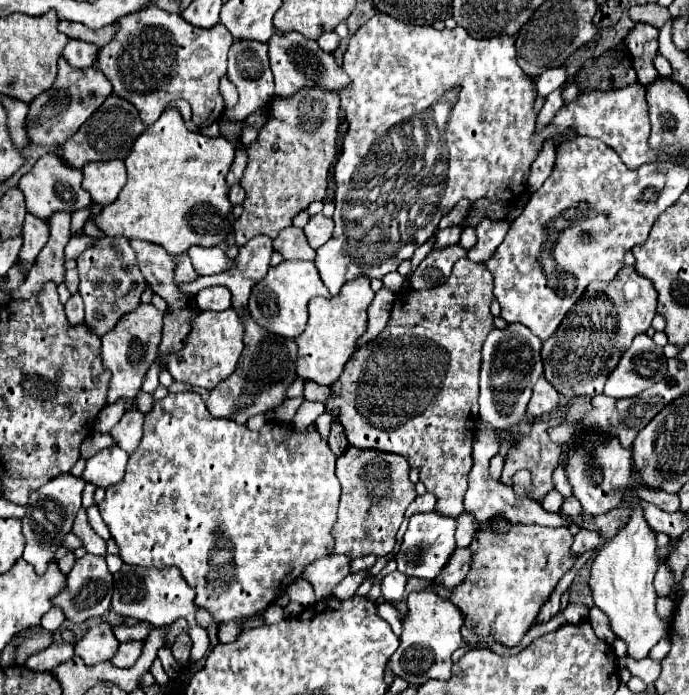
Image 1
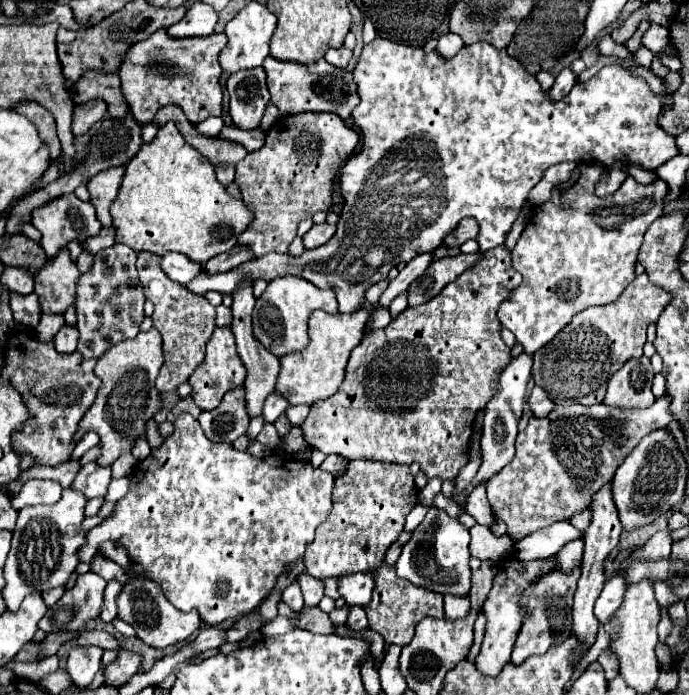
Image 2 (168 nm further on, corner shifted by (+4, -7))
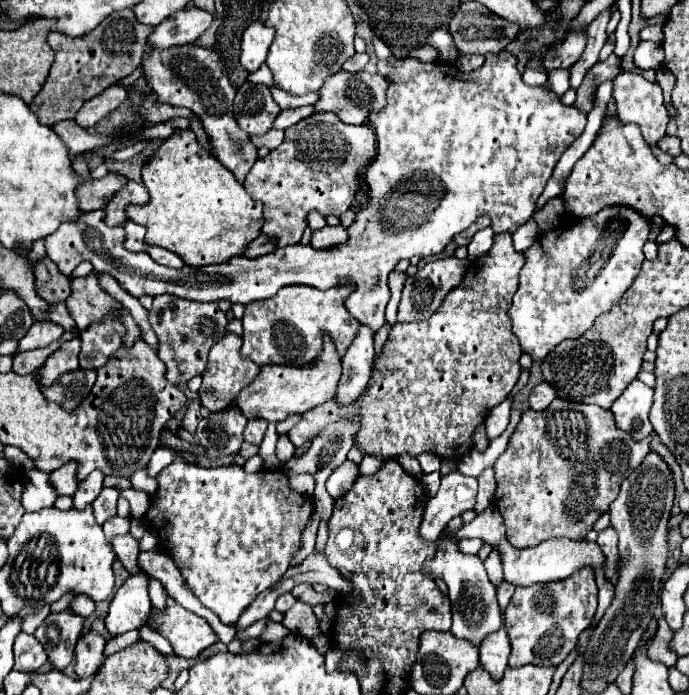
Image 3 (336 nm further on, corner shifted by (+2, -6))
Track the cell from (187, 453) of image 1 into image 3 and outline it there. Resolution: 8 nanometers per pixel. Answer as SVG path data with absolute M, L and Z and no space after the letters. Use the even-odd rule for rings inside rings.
M177 454L177 458L157 474L157 490L143 522L145 530L157 538L157 548L177 564L185 584L199 602L213 610L223 624L235 624L257 594L271 588L285 574L291 558L301 548L301 532L305 530L311 512L313 502L291 490L289 478L283 470L247 474L243 466L237 464L207 468Z

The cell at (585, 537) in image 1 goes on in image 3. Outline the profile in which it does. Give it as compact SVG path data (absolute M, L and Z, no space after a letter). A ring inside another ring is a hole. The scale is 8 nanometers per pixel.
M585 570L577 572L569 580L553 584L537 584L529 588L517 588L509 606L505 608L505 622L509 622L511 656L509 666L541 664L557 666L577 644L577 636L591 624L597 610L597 584L595 574Z

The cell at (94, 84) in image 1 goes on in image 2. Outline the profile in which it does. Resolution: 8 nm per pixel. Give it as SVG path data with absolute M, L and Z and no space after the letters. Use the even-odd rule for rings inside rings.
M103 99L89 100L73 109L73 135L83 135L107 113L107 103Z

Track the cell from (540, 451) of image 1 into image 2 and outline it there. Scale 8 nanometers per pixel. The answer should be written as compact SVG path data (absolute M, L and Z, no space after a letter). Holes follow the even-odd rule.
M663 395L647 409L617 409L607 405L571 405L571 407L555 407L547 417L531 417L525 431L517 435L515 441L515 457L513 461L501 469L487 483L487 499L491 503L493 515L507 525L507 535L517 543L529 533L547 527L555 521L569 521L573 515L591 507L593 495L607 485L615 469L623 463L623 459L635 449L635 445L655 429L665 427L671 421L669 415L669 395Z

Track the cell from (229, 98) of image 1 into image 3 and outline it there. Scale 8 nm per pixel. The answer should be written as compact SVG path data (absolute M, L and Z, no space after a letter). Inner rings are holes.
M261 20L251 22L241 38L241 66L249 72L255 72L267 58L267 50L275 36L275 28L267 26Z

